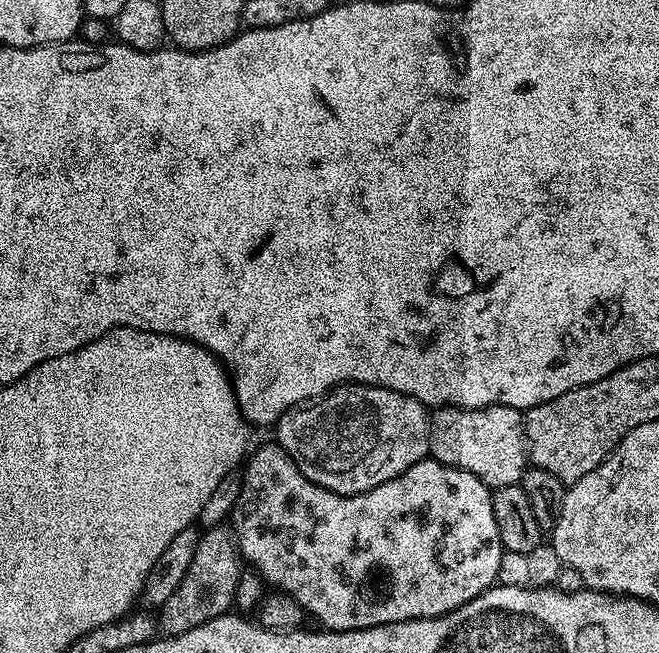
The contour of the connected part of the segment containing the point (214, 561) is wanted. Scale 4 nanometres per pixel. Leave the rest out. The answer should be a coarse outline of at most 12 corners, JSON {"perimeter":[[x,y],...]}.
{"perimeter":[[223,523],[200,537],[182,586],[159,609],[177,636],[225,615],[242,557]]}

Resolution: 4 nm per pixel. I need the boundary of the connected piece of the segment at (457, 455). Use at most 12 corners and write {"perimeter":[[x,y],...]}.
{"perimeter":[[437,407],[431,459],[489,490],[523,481],[519,408]]}

